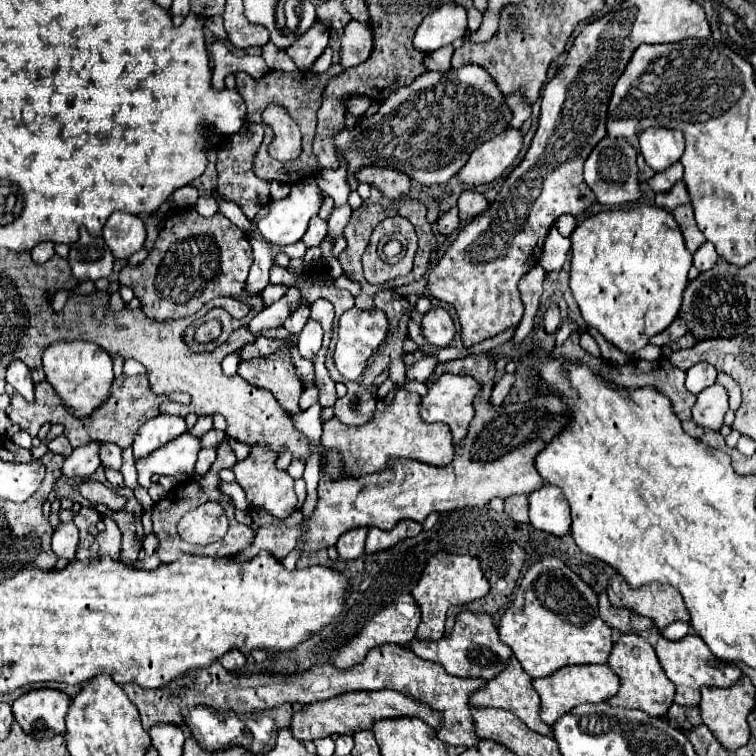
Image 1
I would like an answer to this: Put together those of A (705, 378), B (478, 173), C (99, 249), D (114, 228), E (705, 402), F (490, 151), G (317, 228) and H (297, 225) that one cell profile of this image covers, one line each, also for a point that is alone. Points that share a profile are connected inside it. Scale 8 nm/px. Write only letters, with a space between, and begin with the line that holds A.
A
B F
C
D
E
G
H

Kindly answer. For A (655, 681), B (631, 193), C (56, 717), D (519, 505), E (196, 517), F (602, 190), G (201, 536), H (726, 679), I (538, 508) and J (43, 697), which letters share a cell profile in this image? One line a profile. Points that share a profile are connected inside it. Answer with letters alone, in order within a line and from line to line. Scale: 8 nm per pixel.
A
B F
C J
D
E G
H
I

